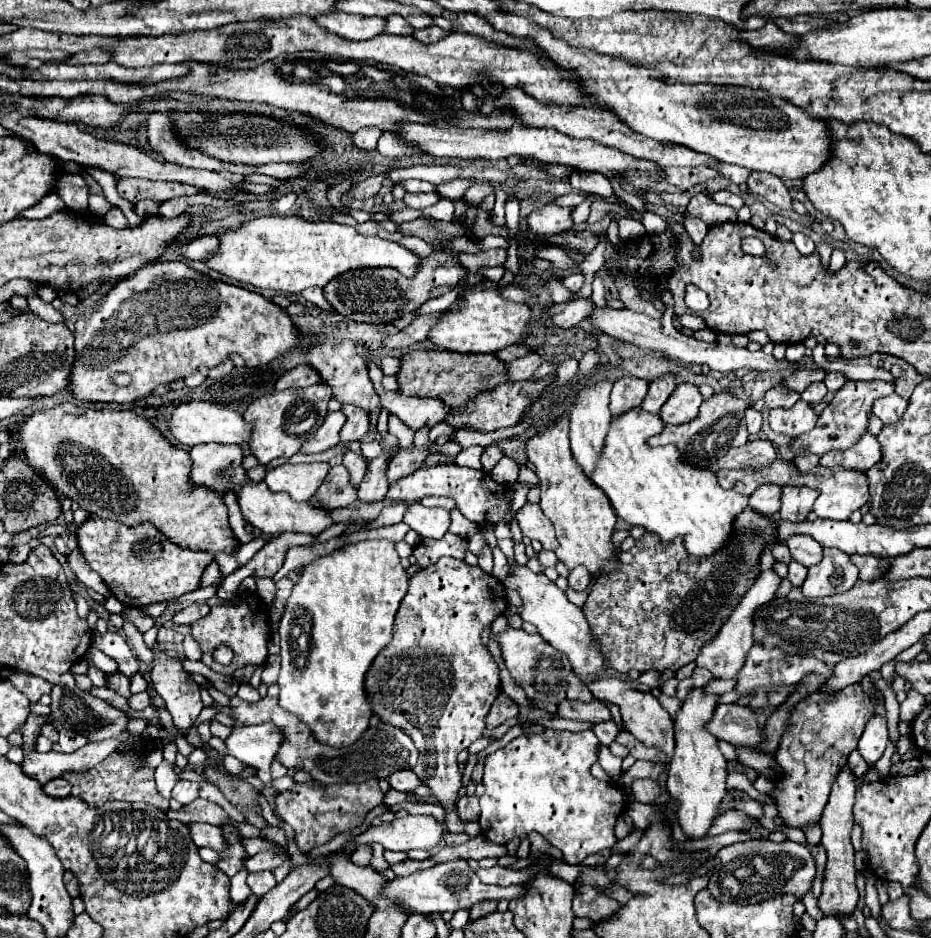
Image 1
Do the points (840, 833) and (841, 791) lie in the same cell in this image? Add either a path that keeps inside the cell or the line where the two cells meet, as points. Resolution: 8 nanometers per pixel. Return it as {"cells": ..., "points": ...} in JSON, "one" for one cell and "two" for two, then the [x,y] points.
{"cells":"one","points":[[845,812]]}

